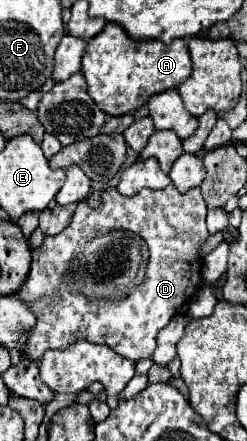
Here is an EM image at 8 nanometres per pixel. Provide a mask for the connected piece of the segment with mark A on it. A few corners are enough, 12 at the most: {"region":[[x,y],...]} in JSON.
{"region":[[107,23],[81,73],[107,115],[137,111],[191,75],[183,39]]}

